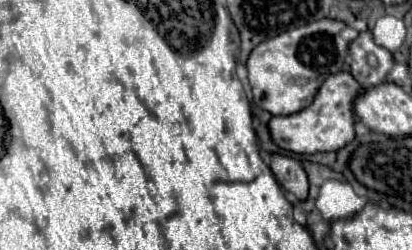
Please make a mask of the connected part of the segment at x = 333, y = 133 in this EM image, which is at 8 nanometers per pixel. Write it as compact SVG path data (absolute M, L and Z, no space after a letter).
M349 72L331 74L319 88L311 106L307 106L301 112L295 112L291 116L273 116L271 118L269 130L271 130L275 144L283 150L291 150L297 154L335 152L335 150L347 146L349 142L355 140L357 118L353 112L353 102L363 92L365 92L365 88Z

